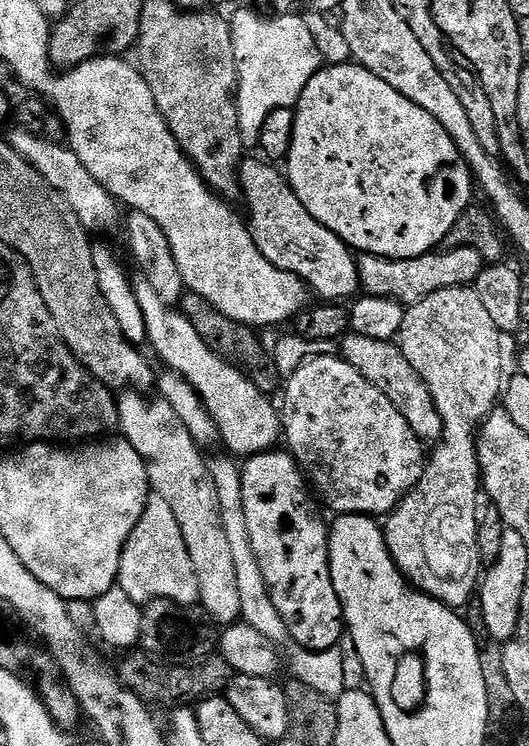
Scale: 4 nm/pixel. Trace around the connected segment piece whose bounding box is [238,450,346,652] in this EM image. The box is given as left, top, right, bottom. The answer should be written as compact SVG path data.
M271 450L243 461L244 469L238 475L240 504L243 508L245 528L248 531L249 546L261 568L262 578L268 594L282 622L288 627L292 642L300 644L310 652L322 652L341 643L340 635L346 632L344 607L332 585L332 571L328 565L329 529L308 509L304 497L306 476L296 457L287 451Z

